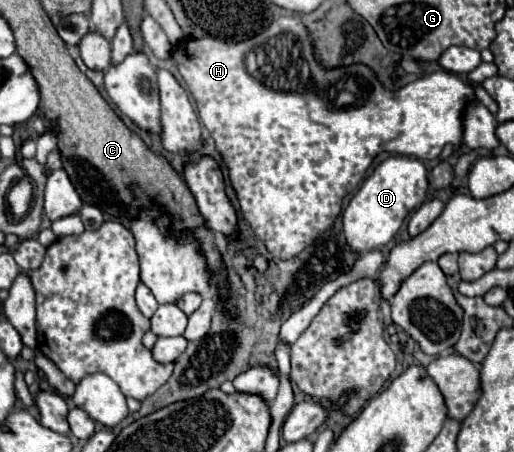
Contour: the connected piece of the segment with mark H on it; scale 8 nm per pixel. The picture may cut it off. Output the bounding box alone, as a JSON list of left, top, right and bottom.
[172,17,476,259]

